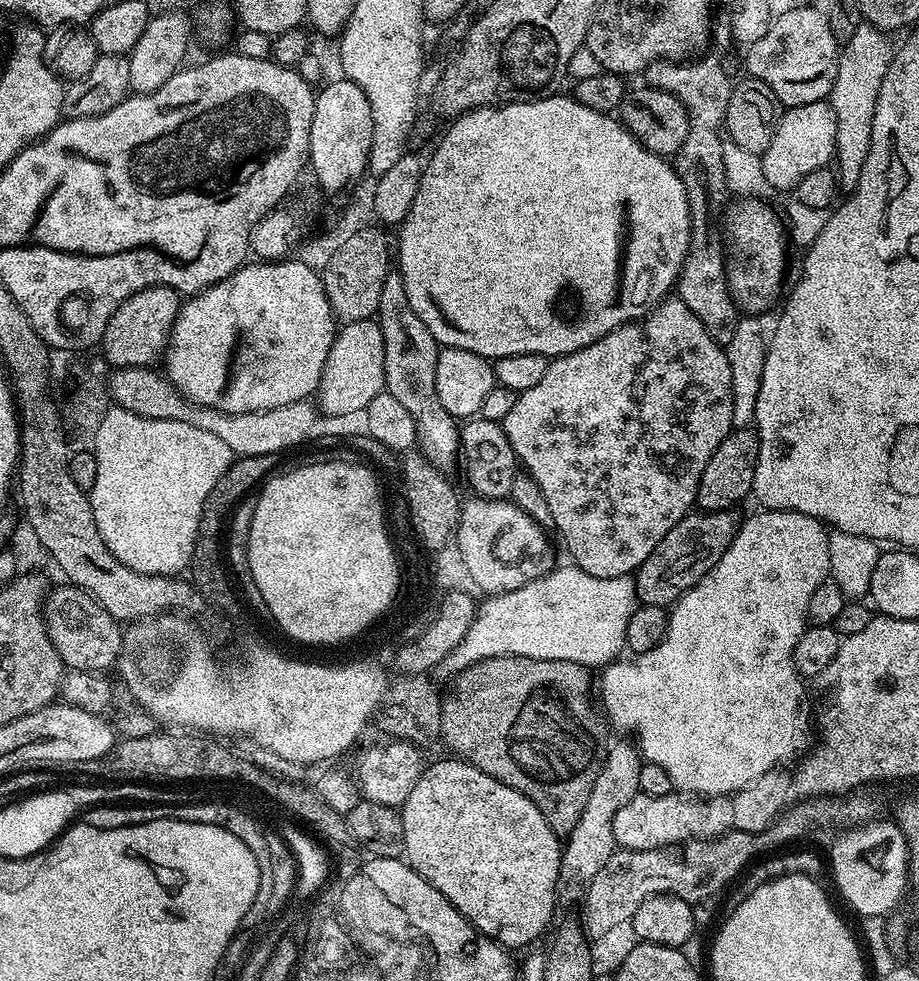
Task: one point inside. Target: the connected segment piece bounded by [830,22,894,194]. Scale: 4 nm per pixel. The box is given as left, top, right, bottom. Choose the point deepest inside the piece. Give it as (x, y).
(863, 62)

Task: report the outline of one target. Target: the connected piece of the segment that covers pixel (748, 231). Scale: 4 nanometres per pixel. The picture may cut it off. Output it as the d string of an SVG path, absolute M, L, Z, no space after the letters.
M740 198L736 205L728 212L728 240L726 236L726 267L728 270L728 288L732 291L732 300L736 303L737 309L744 314L764 314L768 307L776 300L776 295L780 292L780 287L784 284L784 267L788 264L788 248L790 249L789 239L786 237L786 224L776 217L775 212L768 204L763 204L760 198Z

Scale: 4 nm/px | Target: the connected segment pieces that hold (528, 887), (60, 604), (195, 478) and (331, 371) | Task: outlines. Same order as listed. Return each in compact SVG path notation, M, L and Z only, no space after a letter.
M451 759L440 760L437 764L429 763L421 771L414 790L410 790L406 802L402 805L400 817L404 827L403 855L406 857L407 863L411 864L412 869L422 878L426 878L426 882L430 882L437 888L483 936L490 937L509 950L524 948L527 944L534 943L547 930L548 923L552 920L552 911L556 908L556 896L558 900L558 885L560 884L561 837L557 836L554 829L549 826L546 818L538 810L538 806L534 806L534 802L530 802L530 798L526 798L522 794L518 794L518 790L482 774L482 770L478 770L466 760Z
M75 586L63 587L53 587L44 602L44 621L50 638L69 669L103 673L106 670L103 668L110 667L116 659L119 661L120 651L125 651L126 636L121 621L115 620L89 592Z
M112 406L108 413L102 418L102 424L94 435L94 451L96 461L98 462L98 478L94 478L94 486L90 489L90 499L92 509L94 510L94 522L98 522L98 534L106 542L106 546L130 570L141 572L147 576L170 576L175 577L177 574L189 567L192 562L192 551L198 543L198 539L192 535L192 528L196 528L196 512L200 512L200 500L204 500L204 495L208 493L208 488L212 488L212 480L224 472L224 464L228 464L228 450L226 442L218 438L217 434L210 434L208 430L200 430L188 422L178 420L163 420L162 418L143 417L142 414L131 412L128 409Z
M375 319L345 324L337 331L336 340L330 346L326 366L322 370L318 389L318 408L325 417L352 416L363 413L370 406L370 401L384 387L384 359L386 346L382 330Z

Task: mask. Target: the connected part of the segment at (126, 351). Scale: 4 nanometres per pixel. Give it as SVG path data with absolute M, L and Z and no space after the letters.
M154 285L126 298L109 320L102 339L104 356L113 369L149 367L163 357L176 315L180 312L182 296L166 285Z

